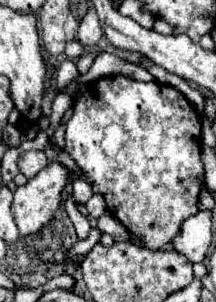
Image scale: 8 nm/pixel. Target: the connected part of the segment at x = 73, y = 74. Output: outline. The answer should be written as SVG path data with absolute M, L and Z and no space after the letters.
M65 60L61 66L59 66L59 72L57 72L57 90L65 88L69 82L73 82L77 78L77 68L71 60Z

